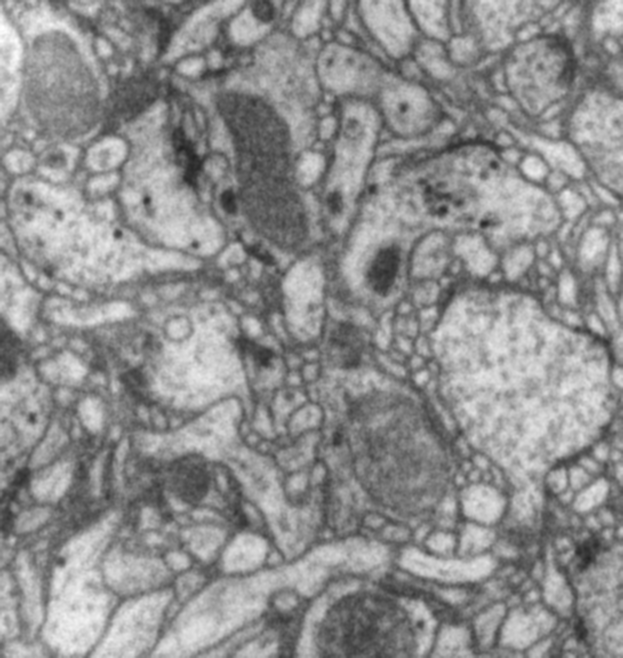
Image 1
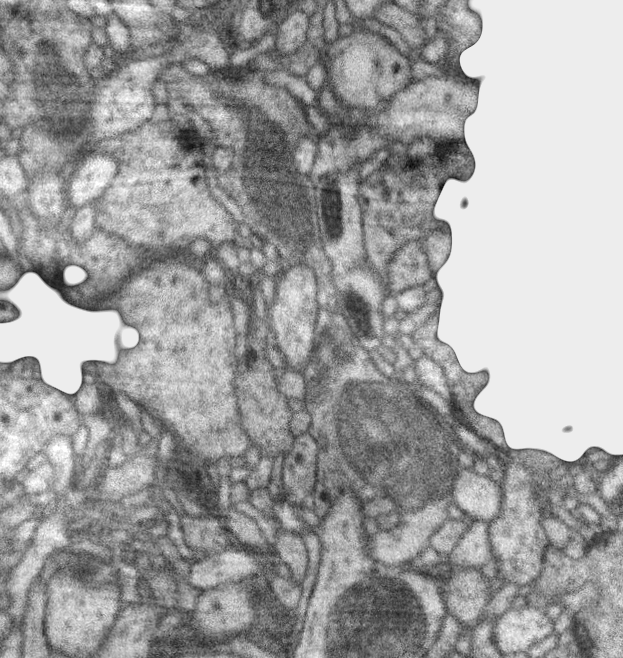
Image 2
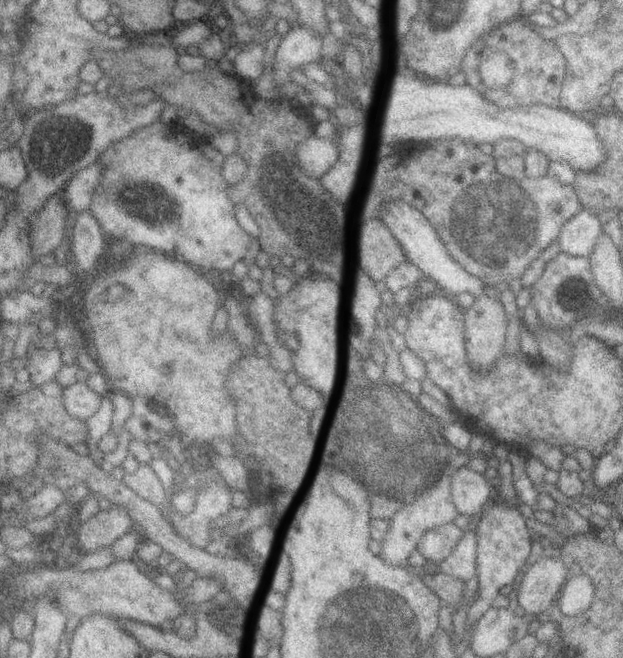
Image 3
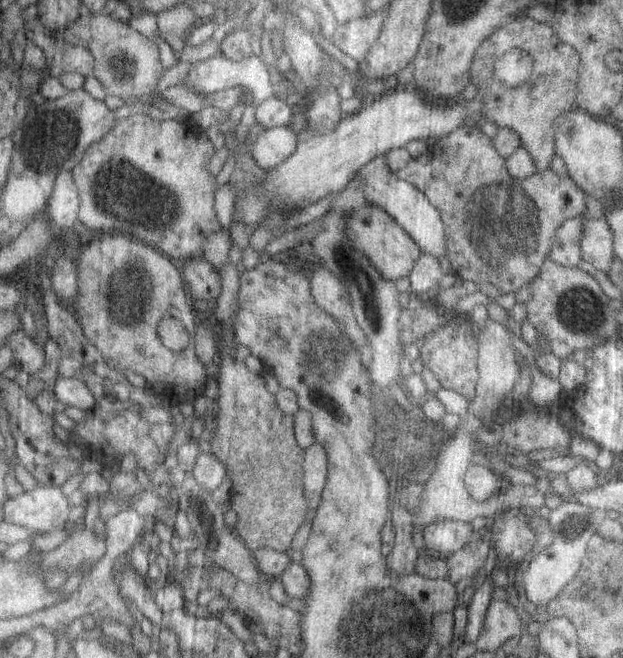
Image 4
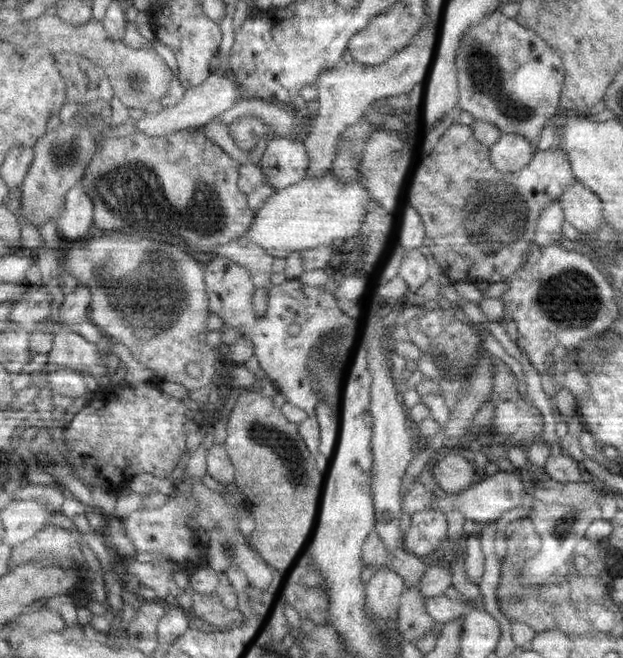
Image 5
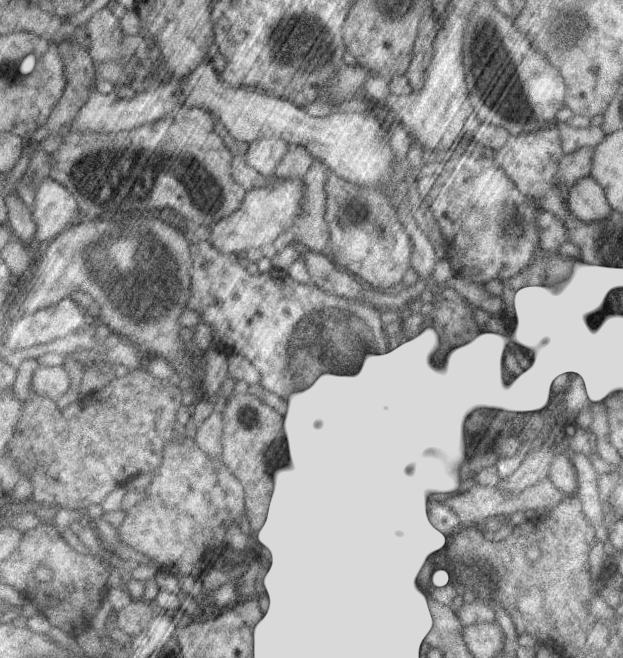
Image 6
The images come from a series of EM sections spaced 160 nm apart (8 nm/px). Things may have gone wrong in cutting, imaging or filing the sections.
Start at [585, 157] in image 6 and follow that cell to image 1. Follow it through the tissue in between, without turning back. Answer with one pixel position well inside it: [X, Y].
[466, 189]

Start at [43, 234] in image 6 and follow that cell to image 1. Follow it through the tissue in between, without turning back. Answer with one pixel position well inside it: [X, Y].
[108, 154]

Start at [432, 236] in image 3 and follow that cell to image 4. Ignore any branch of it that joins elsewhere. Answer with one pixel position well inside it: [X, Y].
[406, 202]

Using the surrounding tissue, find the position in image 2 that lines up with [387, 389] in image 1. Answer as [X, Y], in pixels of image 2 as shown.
[377, 385]

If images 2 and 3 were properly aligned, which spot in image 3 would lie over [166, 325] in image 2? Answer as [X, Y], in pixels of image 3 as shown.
[177, 329]

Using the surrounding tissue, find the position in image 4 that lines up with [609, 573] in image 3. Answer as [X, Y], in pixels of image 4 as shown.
[617, 567]

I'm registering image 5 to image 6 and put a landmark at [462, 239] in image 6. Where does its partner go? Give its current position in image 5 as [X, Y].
[450, 235]

